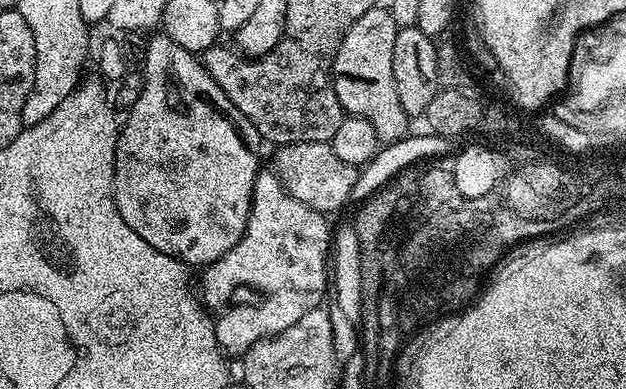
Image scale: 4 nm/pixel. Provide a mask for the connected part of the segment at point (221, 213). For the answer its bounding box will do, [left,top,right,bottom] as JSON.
[113,32,263,268]

